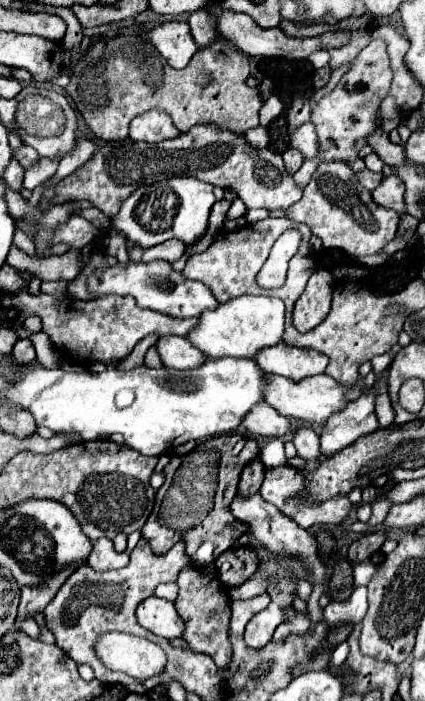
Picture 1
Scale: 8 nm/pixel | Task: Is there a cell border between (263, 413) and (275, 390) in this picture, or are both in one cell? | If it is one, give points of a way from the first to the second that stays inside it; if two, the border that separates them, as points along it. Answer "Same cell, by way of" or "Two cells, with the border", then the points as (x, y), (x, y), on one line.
Two cells, with the border (264, 401), (268, 402), (280, 415), (289, 417), (295, 422)

